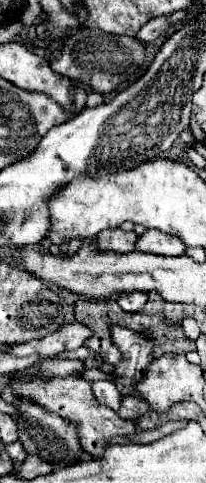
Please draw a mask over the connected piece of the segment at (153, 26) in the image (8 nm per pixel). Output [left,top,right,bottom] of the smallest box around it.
[137,16,169,44]

